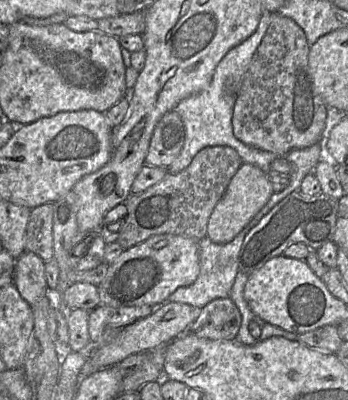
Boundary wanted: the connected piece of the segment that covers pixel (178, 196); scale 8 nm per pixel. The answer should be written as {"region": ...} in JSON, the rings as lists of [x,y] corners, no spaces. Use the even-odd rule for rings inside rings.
{"region":[[[210,146],[201,149],[181,172],[168,173],[142,193],[130,194],[124,202],[128,210],[127,217],[116,242],[125,251],[155,235],[203,239],[207,236],[211,213],[242,164],[240,155],[232,147]]]}

